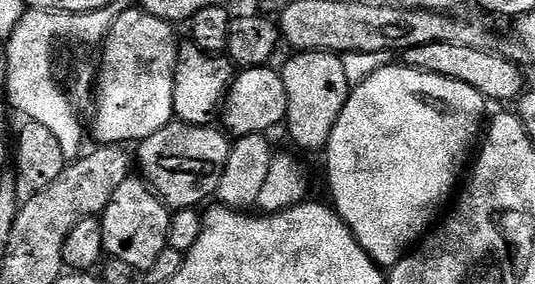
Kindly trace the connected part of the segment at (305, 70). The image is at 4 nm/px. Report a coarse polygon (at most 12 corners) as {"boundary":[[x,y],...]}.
{"boundary":[[340,55],[281,66],[293,145],[326,151],[353,89]]}

